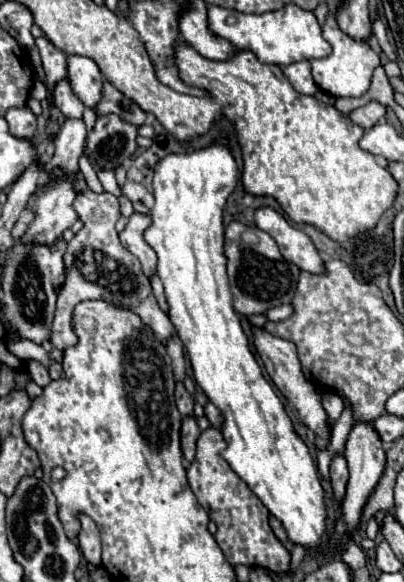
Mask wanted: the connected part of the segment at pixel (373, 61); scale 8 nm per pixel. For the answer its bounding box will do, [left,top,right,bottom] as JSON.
[310,16,380,98]

